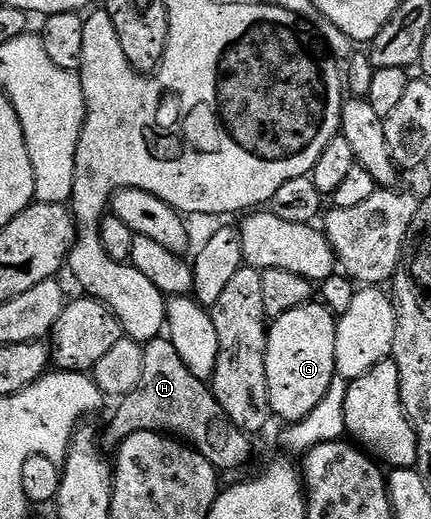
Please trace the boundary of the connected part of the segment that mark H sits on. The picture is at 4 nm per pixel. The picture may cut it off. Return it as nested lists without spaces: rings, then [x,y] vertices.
[[[167,336],[144,343],[143,376],[139,376],[136,388],[116,406],[117,411],[109,422],[109,438],[113,444],[124,442],[136,430],[175,432],[180,441],[199,451],[219,472],[239,469],[253,454],[250,435],[231,424],[227,412],[219,408],[212,389],[202,379],[191,376]]]

